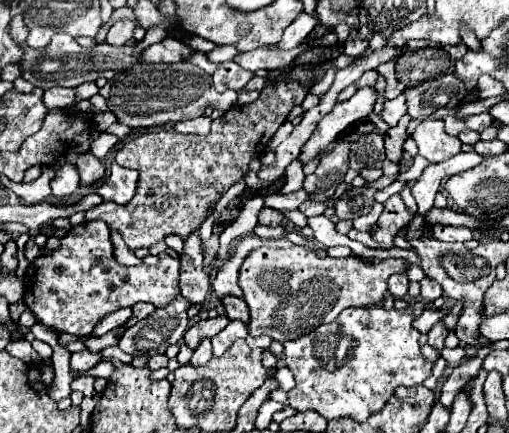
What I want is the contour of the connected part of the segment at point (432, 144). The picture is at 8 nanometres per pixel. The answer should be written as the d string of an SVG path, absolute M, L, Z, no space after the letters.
M426 118L418 124L412 134L412 140L418 144L420 156L428 162L442 162L460 152L462 142L456 136L444 132L444 122L436 118Z

